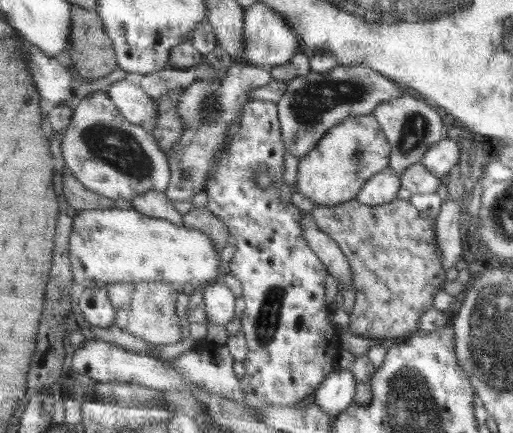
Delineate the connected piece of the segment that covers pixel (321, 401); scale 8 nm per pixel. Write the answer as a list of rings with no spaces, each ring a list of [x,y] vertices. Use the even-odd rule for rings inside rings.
[[[339,369],[326,376],[322,387],[315,392],[315,404],[331,416],[337,416],[351,406],[357,395],[358,382],[355,381],[351,369]]]

